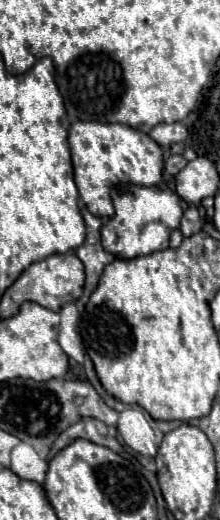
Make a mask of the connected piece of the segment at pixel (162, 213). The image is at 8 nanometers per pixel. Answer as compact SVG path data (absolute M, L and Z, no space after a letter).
M121 184L111 188L111 200L115 206L115 216L101 228L101 244L109 254L133 260L169 246L169 236L175 228L179 228L179 220L183 216L181 198L173 190L165 186Z

